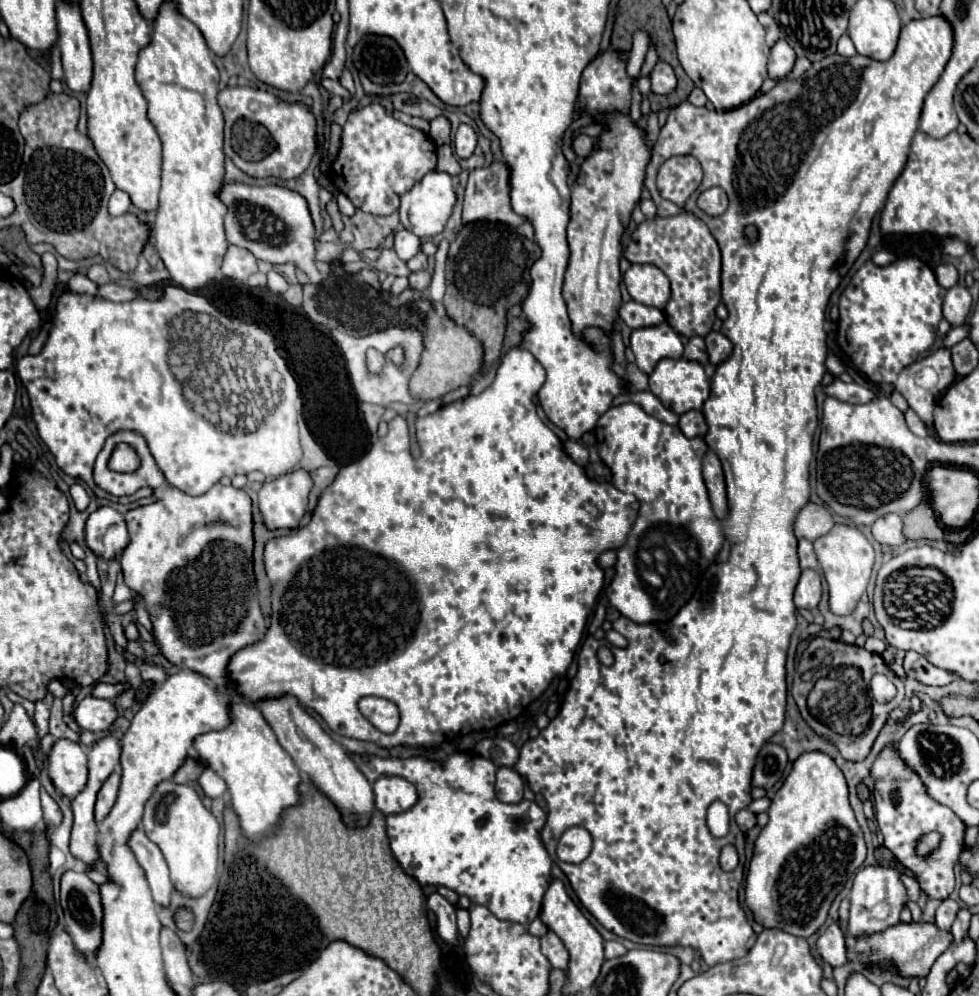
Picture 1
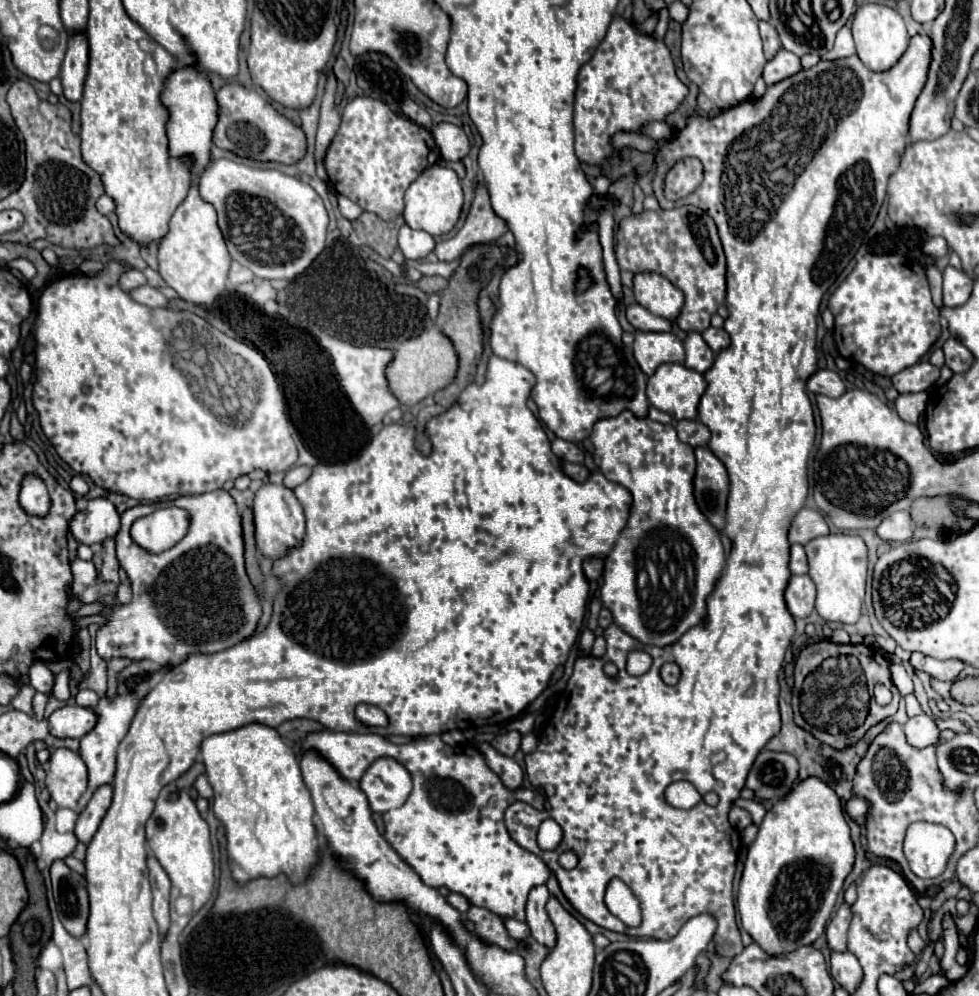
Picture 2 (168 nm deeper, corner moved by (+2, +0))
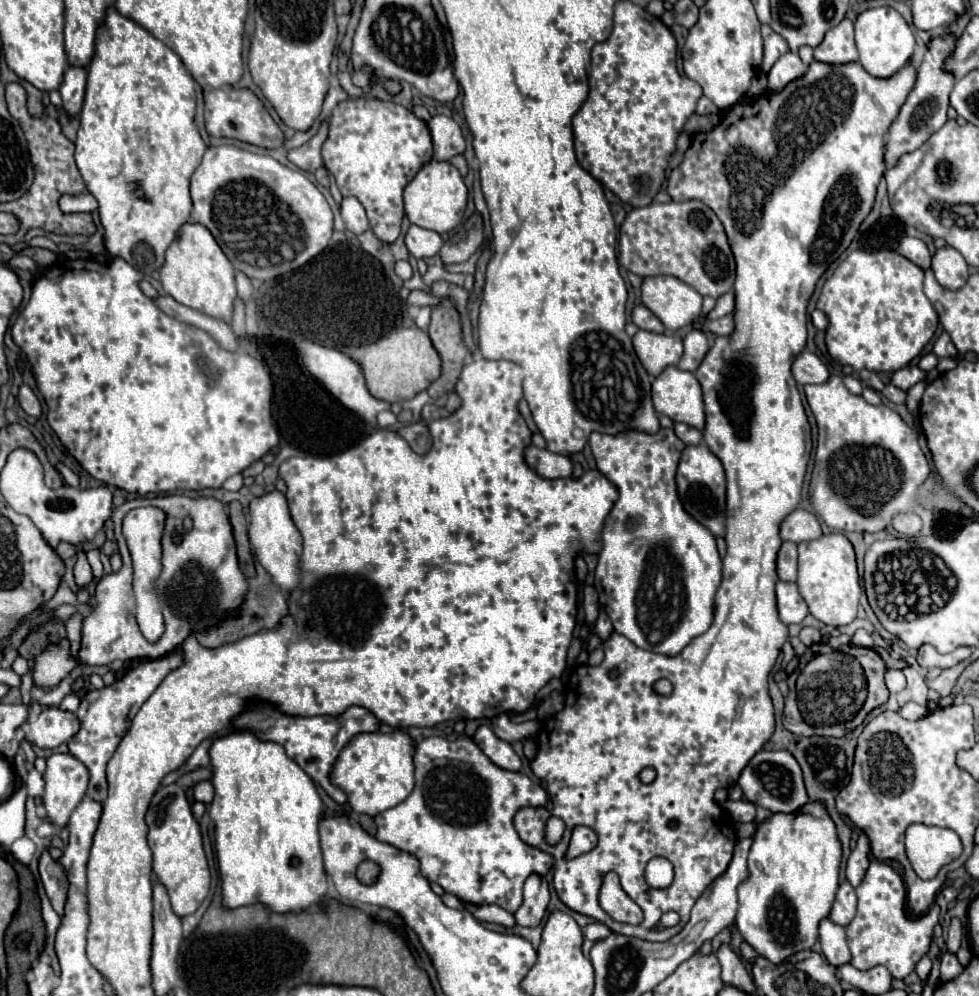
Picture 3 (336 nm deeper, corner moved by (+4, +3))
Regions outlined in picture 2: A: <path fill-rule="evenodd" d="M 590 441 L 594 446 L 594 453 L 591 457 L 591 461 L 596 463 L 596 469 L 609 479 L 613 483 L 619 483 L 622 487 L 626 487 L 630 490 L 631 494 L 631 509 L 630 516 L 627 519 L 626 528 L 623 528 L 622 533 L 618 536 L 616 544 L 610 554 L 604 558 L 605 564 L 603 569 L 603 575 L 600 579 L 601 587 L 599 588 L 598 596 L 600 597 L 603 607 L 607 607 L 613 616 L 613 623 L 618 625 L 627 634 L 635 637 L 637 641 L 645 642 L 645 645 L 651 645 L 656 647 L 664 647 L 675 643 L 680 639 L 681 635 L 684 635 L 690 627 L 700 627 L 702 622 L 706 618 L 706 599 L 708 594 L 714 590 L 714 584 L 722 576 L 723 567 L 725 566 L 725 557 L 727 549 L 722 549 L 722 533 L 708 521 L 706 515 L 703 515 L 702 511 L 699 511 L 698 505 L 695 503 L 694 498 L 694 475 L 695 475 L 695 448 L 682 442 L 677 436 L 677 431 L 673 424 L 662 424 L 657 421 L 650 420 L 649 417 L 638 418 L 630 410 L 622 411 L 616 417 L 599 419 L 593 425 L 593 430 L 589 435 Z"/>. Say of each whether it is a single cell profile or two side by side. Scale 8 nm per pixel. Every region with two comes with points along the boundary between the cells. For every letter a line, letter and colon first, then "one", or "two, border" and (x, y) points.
A: one

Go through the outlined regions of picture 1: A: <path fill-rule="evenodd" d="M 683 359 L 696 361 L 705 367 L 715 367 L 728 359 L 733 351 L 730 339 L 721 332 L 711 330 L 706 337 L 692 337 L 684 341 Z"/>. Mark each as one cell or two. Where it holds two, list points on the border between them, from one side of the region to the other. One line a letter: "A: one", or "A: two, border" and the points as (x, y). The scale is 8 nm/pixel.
A: two, border (703, 338), (706, 352), (710, 366)

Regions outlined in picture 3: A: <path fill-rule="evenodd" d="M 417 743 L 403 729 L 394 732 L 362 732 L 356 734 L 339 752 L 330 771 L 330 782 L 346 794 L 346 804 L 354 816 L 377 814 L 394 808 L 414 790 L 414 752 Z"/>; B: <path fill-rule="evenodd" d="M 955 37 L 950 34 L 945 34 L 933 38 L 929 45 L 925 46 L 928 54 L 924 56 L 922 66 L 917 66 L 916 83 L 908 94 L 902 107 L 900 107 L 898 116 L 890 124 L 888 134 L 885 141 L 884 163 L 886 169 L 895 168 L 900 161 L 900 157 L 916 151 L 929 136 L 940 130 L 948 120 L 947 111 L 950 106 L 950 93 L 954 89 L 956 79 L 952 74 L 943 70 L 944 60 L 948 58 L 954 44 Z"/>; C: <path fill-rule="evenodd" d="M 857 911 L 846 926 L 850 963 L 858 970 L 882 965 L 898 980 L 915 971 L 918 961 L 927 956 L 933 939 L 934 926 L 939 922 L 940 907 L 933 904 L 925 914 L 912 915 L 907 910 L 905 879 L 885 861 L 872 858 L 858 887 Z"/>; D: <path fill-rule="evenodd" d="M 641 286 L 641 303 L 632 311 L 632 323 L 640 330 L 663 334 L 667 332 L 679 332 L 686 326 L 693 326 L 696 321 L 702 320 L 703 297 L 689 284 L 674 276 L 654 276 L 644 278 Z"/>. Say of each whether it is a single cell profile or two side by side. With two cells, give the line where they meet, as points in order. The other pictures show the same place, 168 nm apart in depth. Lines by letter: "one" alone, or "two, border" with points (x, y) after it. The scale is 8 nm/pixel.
A: one
B: one
C: one
D: two, border (642, 302), (655, 317), (668, 331)

